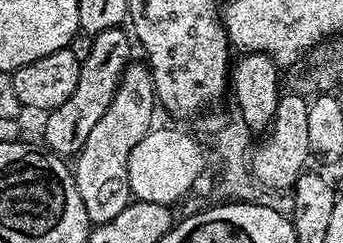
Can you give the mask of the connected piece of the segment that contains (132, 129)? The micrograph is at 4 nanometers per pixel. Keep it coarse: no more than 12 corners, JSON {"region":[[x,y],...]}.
{"region":[[129,63],[74,157],[93,225],[134,197],[127,162],[154,128],[152,69]]}

